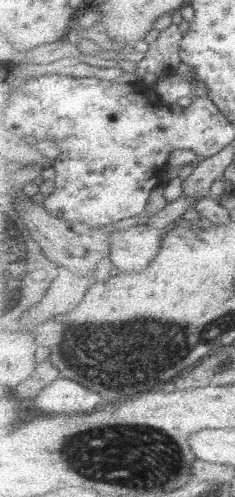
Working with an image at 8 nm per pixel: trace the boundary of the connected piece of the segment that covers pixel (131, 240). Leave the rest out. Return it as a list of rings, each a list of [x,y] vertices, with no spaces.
[[[138,223],[128,230],[112,230],[113,248],[110,259],[124,273],[144,271],[157,259],[167,230]]]

